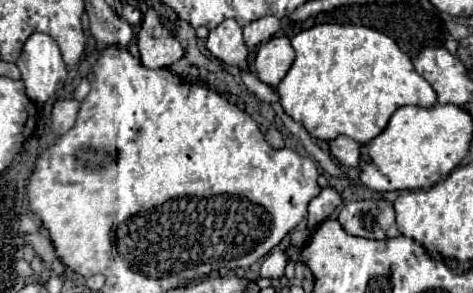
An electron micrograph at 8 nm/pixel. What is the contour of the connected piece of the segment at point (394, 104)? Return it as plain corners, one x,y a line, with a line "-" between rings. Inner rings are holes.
316,25
312,29
300,31
292,37
292,47
296,51
296,61
292,63
290,71
278,85
280,105
284,113
300,123
310,137
320,141
334,141
338,135
352,137
358,143
370,143
378,137
392,113
408,103
422,103
422,107
432,107
436,103
436,93
430,83
418,75
412,67
412,61
400,47
386,37
368,27
358,25

